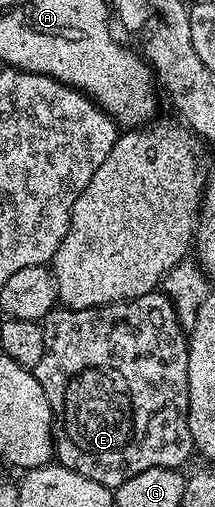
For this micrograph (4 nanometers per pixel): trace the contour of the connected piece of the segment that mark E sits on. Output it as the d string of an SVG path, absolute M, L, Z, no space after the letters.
M157 289L137 299L128 299L125 303L108 303L104 307L87 307L86 309L53 309L42 320L44 329L44 352L42 361L34 369L37 381L46 393L46 401L50 401L52 410L52 445L55 462L66 469L74 469L74 473L82 473L82 477L90 477L90 481L98 481L98 485L118 488L122 481L130 481L137 473L155 467L183 468L183 463L194 455L190 425L188 424L188 406L190 405L190 389L188 388L188 335L176 316L174 305L163 290Z

